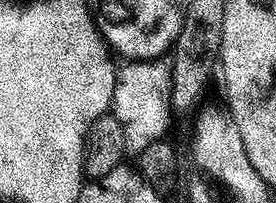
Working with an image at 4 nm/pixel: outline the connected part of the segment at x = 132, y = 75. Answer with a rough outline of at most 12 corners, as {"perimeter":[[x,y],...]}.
{"perimeter":[[168,58],[116,72],[111,115],[126,154],[162,140],[173,119]]}

